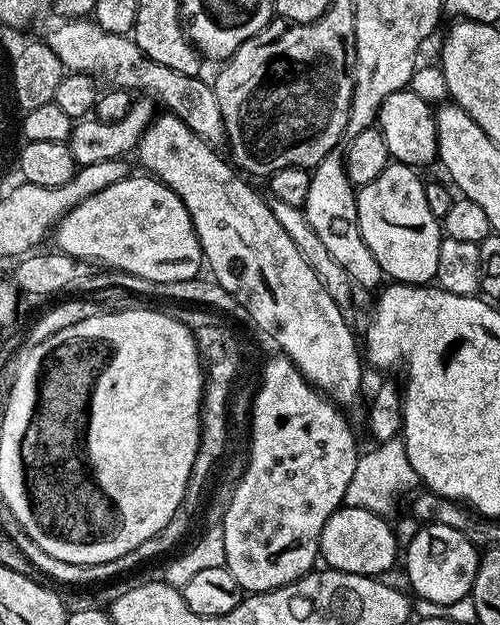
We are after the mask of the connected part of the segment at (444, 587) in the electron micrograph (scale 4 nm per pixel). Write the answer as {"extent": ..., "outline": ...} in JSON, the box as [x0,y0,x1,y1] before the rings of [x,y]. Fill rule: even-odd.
{"extent":[403,524,479,605],"outline":[[[422,524],[421,529],[403,549],[403,565],[405,561],[405,577],[409,580],[408,588],[420,600],[446,605],[470,596],[477,574],[479,549],[455,531],[455,527]]]}

